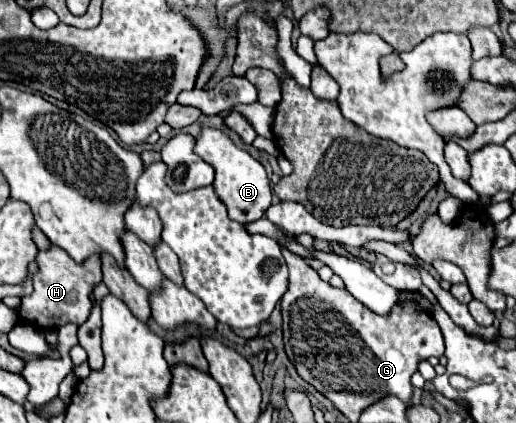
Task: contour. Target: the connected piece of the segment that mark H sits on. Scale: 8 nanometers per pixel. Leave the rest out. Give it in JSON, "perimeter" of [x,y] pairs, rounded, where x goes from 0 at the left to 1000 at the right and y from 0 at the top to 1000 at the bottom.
{"perimeter":[[[97,579],[97,589],[74,593],[70,626],[74,626],[74,641],[62,655],[66,693],[54,702],[43,702],[43,730],[31,735],[39,759],[74,768],[81,778],[116,778],[116,768],[124,764],[159,768],[178,735],[174,688],[182,683],[182,674],[198,664],[194,608],[178,603],[163,622],[147,622],[116,584]]]}

